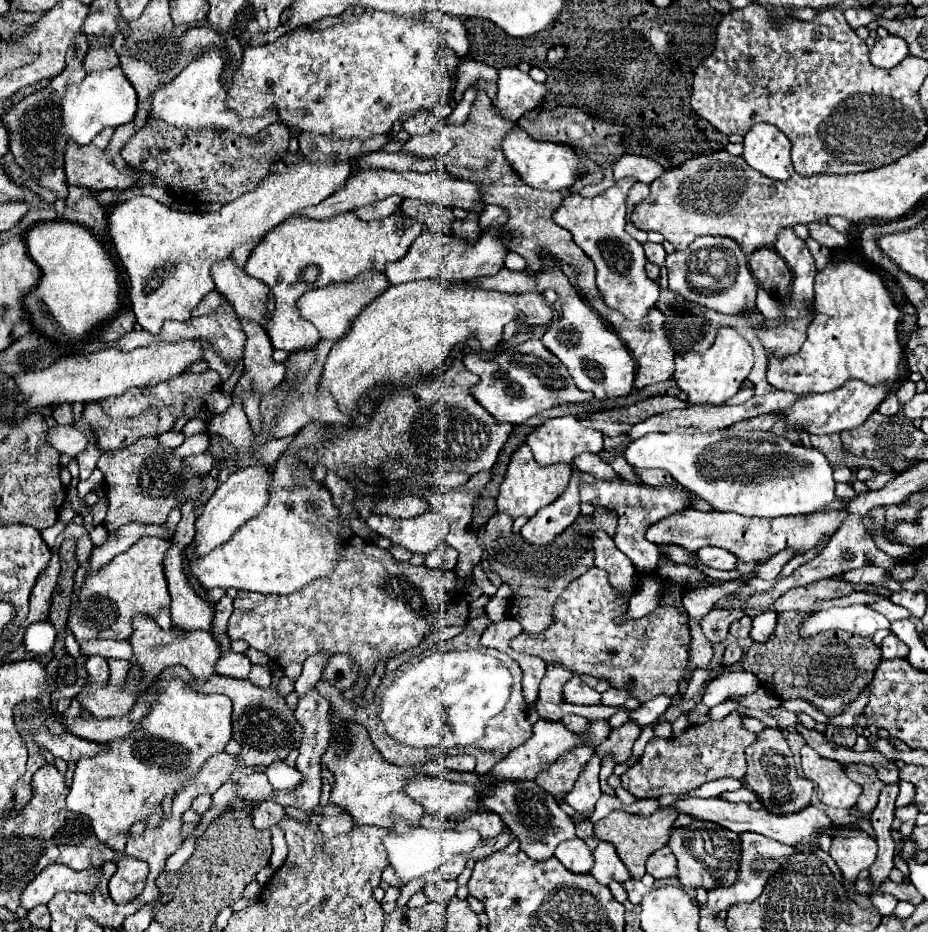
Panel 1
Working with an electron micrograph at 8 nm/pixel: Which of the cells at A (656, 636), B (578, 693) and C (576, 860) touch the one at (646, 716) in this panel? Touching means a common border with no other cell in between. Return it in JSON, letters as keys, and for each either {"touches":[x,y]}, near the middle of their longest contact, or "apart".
{"A":{"touches":[659,695]},"B":"apart","C":"apart"}

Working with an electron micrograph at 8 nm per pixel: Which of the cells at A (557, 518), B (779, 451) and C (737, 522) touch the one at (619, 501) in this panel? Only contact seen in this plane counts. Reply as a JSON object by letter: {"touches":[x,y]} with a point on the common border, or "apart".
{"A":{"touches":[578,486]},"B":{"touches":[684,487]},"C":{"touches":[658,521]}}

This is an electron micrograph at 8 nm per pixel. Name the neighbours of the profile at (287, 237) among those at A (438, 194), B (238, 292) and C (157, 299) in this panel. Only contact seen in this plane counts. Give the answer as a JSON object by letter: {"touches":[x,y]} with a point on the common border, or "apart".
{"A":{"touches":[322,219]},"B":{"touches":[257,278]},"C":{"touches":[277,225]}}

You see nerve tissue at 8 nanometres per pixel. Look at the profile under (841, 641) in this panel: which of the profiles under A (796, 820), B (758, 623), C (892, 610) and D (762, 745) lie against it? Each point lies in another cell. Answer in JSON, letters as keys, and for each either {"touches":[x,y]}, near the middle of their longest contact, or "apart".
{"A":"apart","B":{"touches":[770,633]},"C":"apart","D":"apart"}

